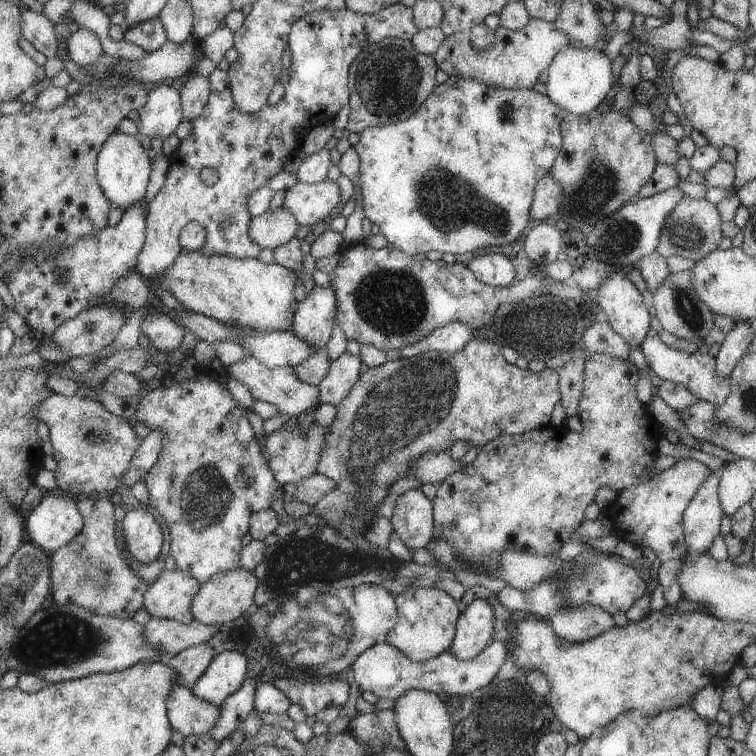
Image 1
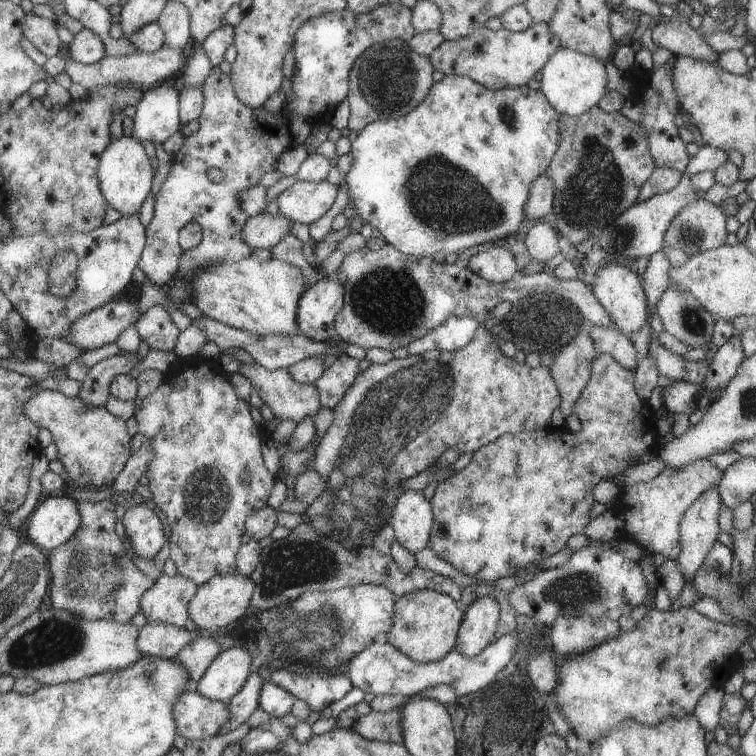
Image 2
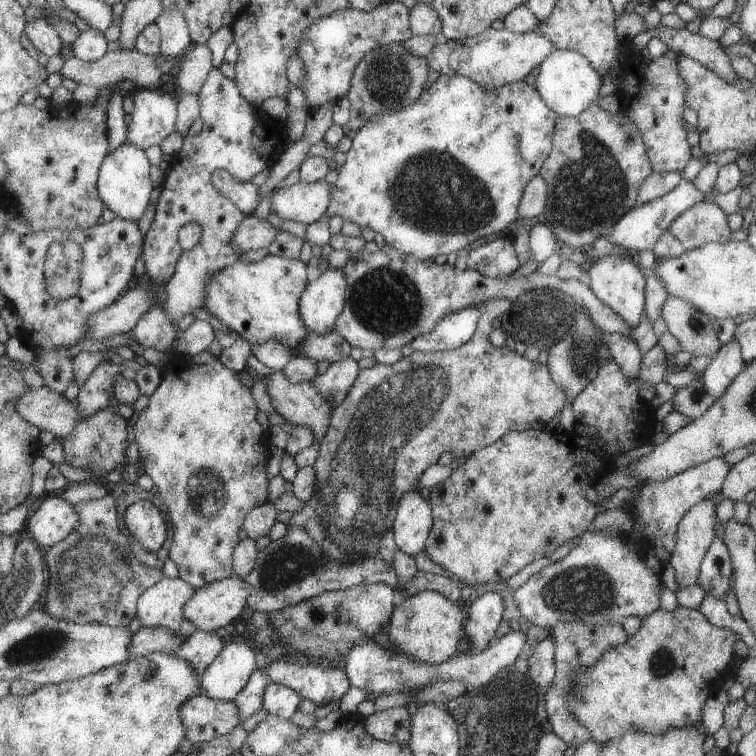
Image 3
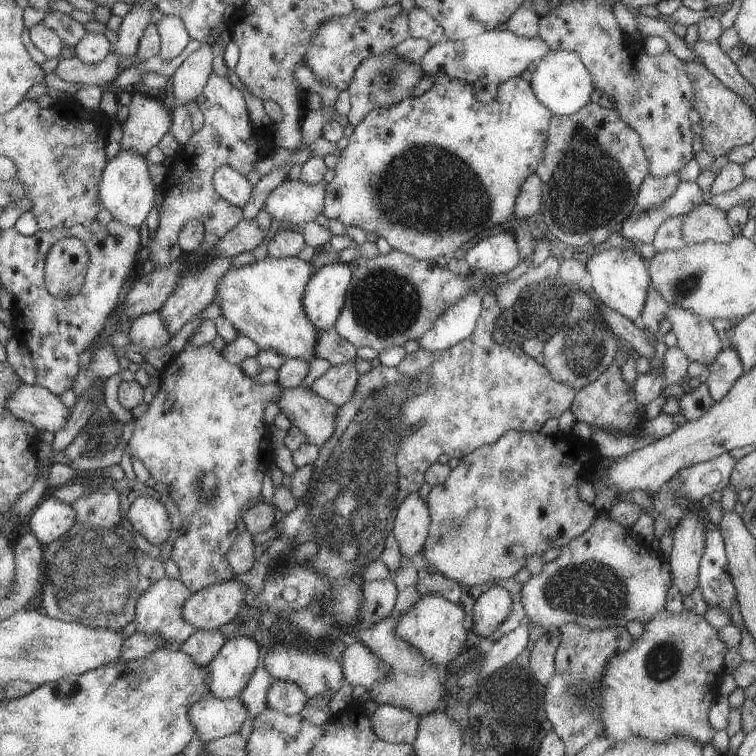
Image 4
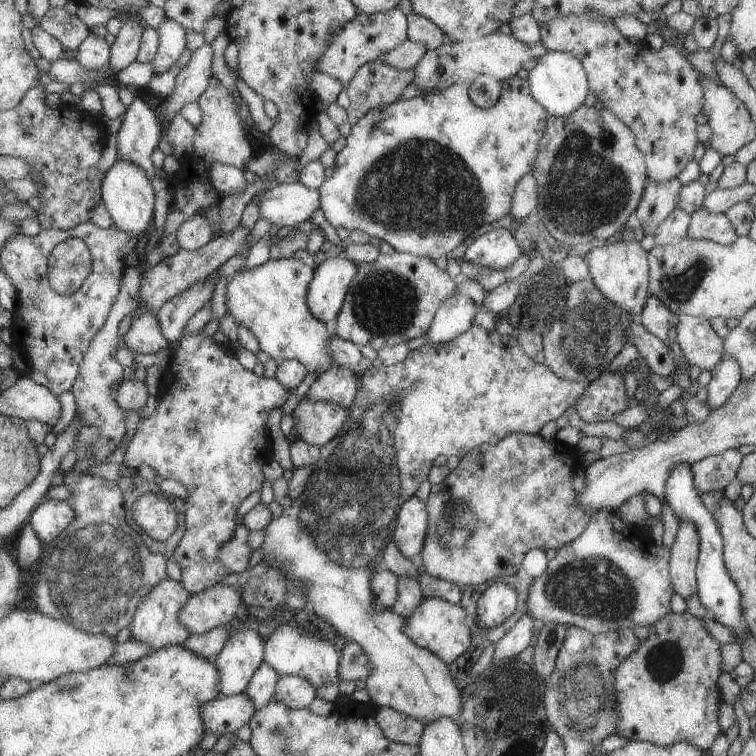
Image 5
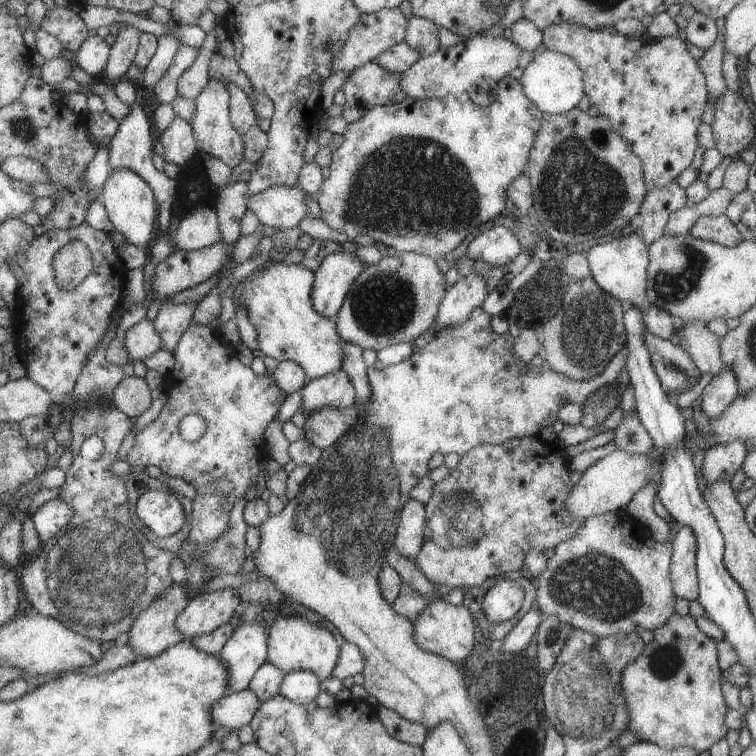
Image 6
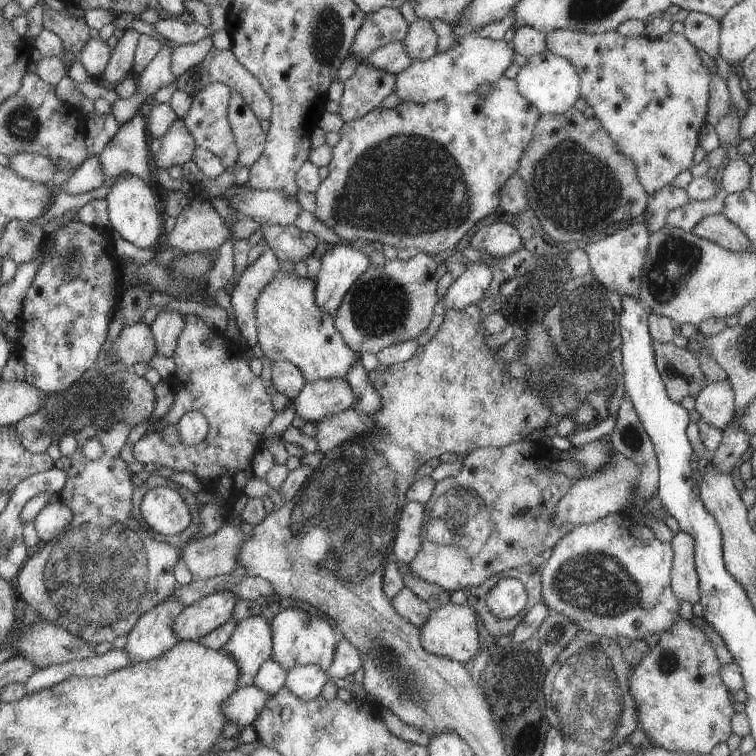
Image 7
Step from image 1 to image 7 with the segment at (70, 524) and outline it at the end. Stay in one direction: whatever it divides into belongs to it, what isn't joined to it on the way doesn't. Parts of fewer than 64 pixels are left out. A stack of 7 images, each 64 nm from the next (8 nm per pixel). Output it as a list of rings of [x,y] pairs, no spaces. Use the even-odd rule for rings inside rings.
[[[59,500],[47,503],[35,516],[33,522],[35,530],[38,530],[39,538],[44,543],[54,539],[59,531],[62,531],[71,522],[73,512],[70,507]]]

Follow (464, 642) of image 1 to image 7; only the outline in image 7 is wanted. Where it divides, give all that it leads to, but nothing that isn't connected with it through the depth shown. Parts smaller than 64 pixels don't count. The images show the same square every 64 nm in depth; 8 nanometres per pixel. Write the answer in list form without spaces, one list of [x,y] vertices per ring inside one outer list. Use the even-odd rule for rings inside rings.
[[[505,577],[497,579],[493,588],[488,590],[485,604],[489,614],[503,620],[522,613],[522,610],[526,608],[526,600],[526,587],[523,583],[519,582],[519,579]]]

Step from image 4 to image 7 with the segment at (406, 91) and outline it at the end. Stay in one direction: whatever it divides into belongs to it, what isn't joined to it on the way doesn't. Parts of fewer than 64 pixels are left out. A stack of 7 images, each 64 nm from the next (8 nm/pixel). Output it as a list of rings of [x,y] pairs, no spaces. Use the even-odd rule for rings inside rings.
[[[365,62],[358,64],[353,74],[343,81],[339,98],[339,118],[349,122],[377,109],[384,98],[396,89],[395,75]]]

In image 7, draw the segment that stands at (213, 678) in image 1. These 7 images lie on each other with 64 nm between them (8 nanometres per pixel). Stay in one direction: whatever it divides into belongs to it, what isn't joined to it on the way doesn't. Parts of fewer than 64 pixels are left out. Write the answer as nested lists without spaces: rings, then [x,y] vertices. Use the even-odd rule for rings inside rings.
[[[253,615],[236,623],[231,636],[220,648],[238,662],[238,686],[249,686],[263,662],[271,657],[273,631],[268,617]]]

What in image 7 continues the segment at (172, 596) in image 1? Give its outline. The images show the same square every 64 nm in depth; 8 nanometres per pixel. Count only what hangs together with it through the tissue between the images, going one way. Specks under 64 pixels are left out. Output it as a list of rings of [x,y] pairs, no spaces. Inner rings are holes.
[[[167,596],[141,614],[126,634],[124,650],[129,662],[147,662],[162,657],[172,646],[177,645],[179,640],[173,624],[183,609],[183,604],[177,598]]]

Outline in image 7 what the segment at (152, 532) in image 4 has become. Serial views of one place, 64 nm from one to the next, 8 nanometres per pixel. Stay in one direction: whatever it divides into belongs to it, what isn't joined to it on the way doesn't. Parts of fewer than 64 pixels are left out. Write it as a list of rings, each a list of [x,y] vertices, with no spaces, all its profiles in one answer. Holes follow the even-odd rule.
[[[172,487],[150,488],[139,502],[139,514],[149,528],[163,536],[183,532],[193,519],[187,504]]]

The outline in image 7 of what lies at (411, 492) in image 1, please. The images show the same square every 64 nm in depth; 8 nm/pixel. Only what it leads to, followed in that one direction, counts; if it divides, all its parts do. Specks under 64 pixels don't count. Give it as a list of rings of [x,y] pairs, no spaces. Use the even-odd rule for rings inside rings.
[[[406,502],[399,514],[399,530],[395,537],[393,559],[407,565],[417,556],[421,544],[421,524],[423,524],[424,505]]]

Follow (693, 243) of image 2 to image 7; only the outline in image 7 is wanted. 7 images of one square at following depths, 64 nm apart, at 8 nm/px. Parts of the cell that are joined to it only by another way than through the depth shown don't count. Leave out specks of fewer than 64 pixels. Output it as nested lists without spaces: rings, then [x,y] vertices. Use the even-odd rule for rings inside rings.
[[[720,212],[701,218],[691,228],[690,233],[699,238],[714,241],[730,251],[745,252],[749,246],[752,246],[746,233]]]

